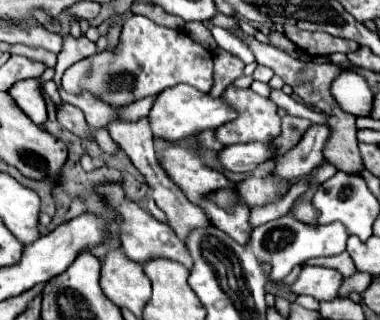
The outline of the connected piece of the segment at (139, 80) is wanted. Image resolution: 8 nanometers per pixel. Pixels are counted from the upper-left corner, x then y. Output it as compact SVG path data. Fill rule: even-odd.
M134 16L124 22L124 30L114 48L76 62L62 76L62 88L70 94L90 92L110 106L126 106L134 100L156 96L176 84L190 84L200 92L208 92L212 86L212 54L182 30L158 26L144 16Z

